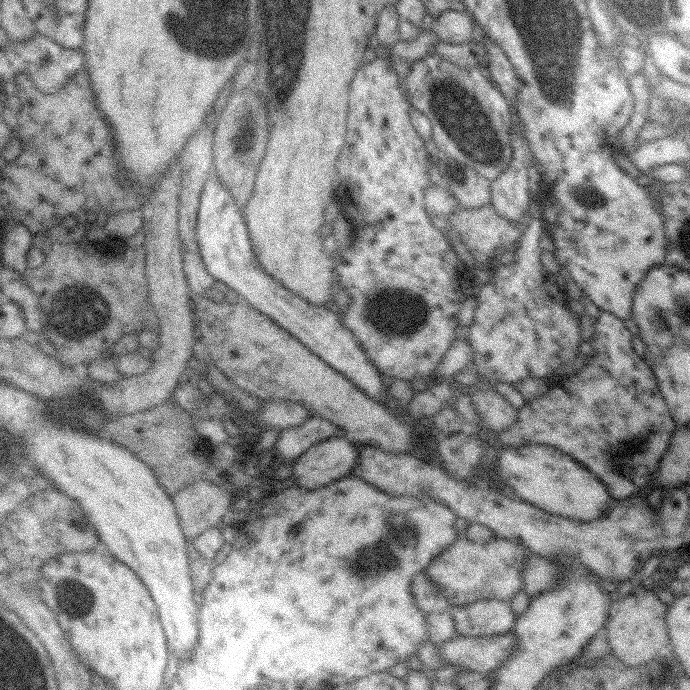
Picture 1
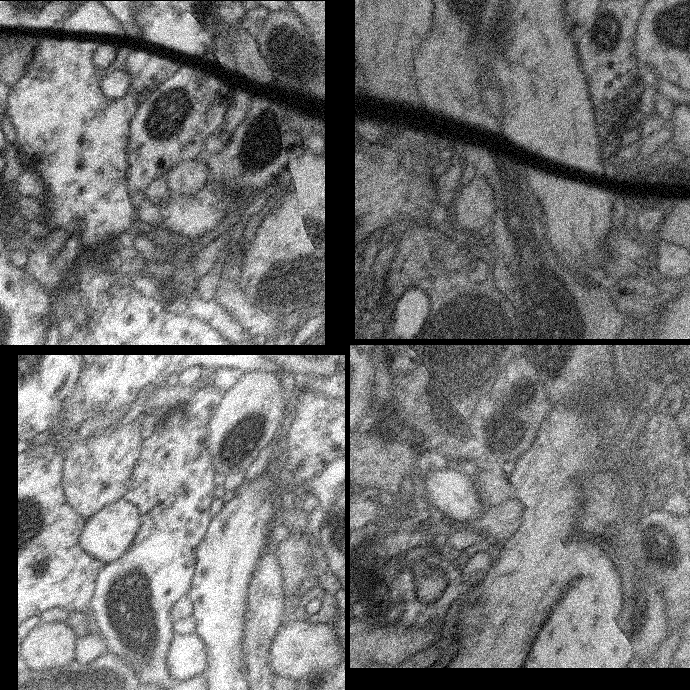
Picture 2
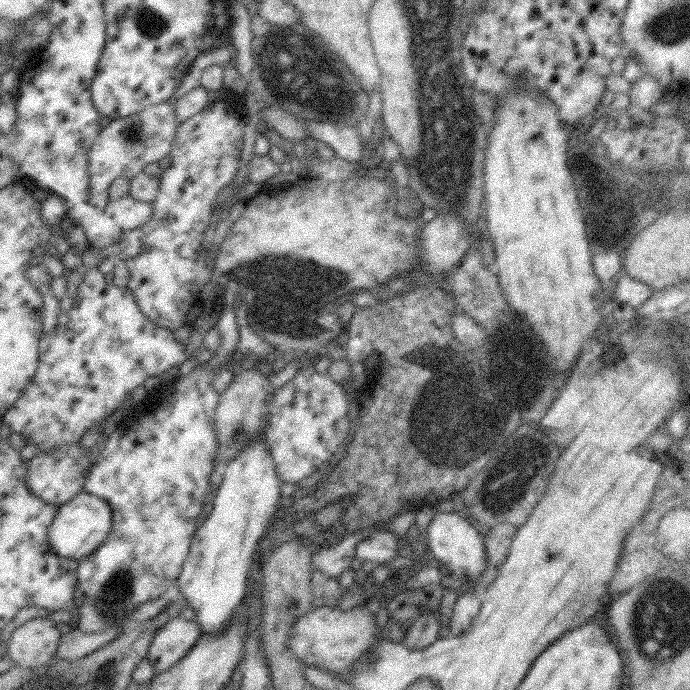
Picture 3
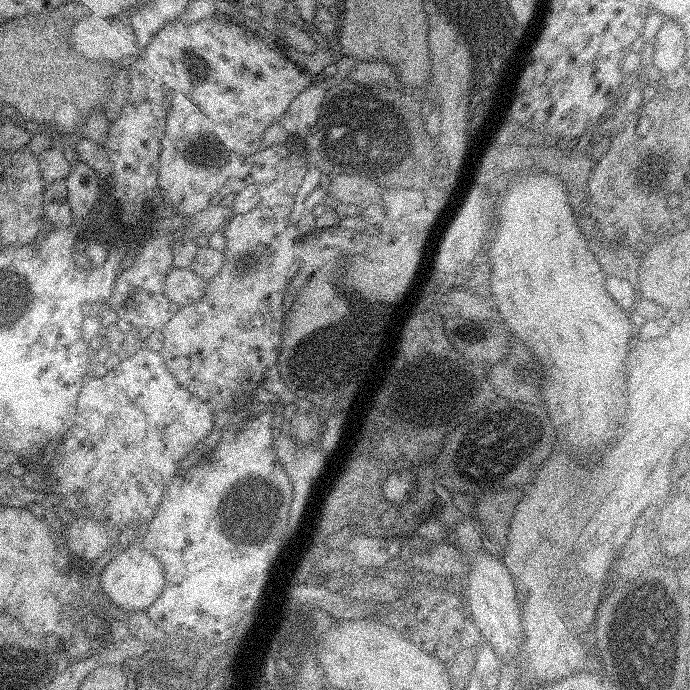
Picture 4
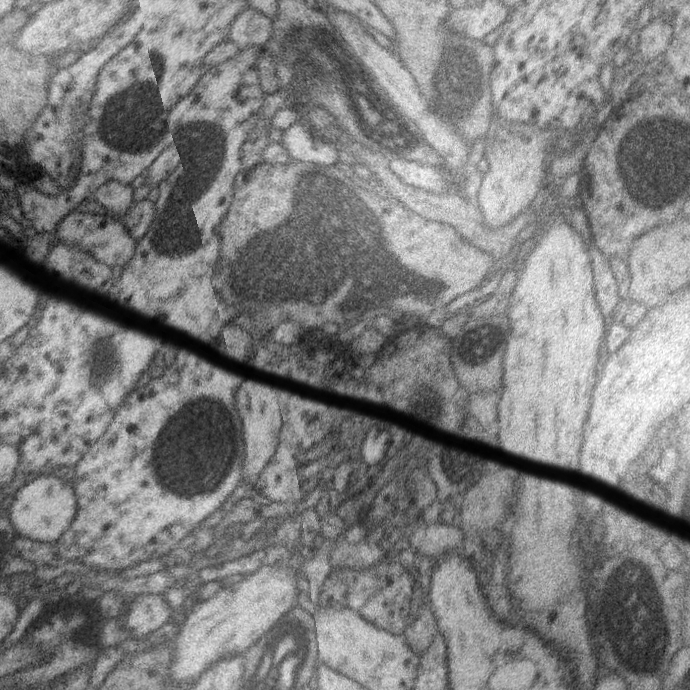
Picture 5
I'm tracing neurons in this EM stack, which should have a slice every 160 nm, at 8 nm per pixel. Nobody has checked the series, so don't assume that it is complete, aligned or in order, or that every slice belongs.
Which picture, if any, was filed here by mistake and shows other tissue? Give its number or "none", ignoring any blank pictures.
none

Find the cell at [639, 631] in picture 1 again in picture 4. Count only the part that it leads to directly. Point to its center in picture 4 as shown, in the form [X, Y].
[106, 686]

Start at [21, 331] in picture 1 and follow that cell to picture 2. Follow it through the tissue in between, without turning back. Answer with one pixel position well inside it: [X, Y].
[673, 261]

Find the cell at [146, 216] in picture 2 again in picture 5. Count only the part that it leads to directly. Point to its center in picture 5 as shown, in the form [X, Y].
[98, 233]

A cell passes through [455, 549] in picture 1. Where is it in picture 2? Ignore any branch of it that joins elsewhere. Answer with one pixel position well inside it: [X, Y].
[299, 649]

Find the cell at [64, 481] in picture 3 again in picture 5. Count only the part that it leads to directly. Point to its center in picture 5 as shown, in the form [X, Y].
[2, 465]

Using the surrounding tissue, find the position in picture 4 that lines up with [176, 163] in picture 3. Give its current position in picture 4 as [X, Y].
[246, 243]

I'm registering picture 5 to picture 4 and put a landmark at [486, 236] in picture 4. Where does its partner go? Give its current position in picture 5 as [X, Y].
[512, 224]

